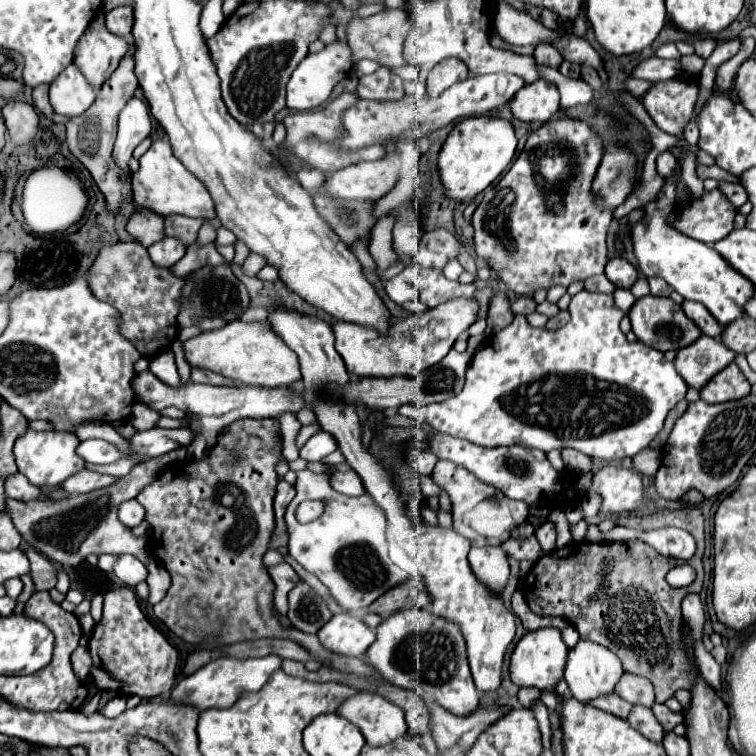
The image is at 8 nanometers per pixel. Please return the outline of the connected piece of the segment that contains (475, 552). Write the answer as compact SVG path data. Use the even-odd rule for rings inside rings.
M473 547L467 559L473 575L483 587L495 595L503 593L509 579L509 563L501 547Z

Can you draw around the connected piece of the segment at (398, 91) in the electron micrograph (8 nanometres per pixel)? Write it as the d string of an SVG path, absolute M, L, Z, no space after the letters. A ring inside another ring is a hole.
M381 67L379 71L359 79L357 95L367 101L399 101L405 95L403 85L405 81L401 77L393 75L387 67Z

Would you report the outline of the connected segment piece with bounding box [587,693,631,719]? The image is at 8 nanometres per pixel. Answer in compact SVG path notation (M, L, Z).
M609 693L609 695L603 695L603 697L597 697L597 699L591 699L587 701L591 707L597 707L597 709L603 709L611 715L617 715L617 717L625 717L627 719L627 711L631 709L631 705L623 699L619 699L615 693Z

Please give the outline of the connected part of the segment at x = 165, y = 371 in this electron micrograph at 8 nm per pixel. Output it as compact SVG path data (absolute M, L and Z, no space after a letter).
M171 349L161 351L161 353L149 363L149 369L151 369L151 373L153 373L157 379L161 379L163 383L167 383L167 385L173 387L173 389L179 389L179 387L183 385L179 373L177 373L175 359L173 359Z

